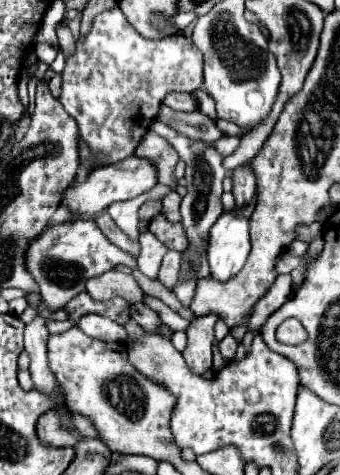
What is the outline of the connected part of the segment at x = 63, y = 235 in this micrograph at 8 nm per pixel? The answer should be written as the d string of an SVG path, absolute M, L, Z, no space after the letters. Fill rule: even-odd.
M79 218L71 224L63 222L53 228L47 228L37 240L31 242L31 248L27 250L27 270L39 284L41 298L49 310L65 308L71 298L75 298L77 294L85 290L85 282L91 276L99 276L117 266L135 268L135 264L137 264L135 256L111 244L103 236L95 220L89 220L89 218L87 220Z

